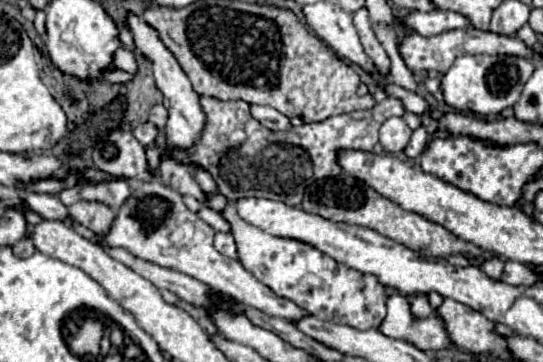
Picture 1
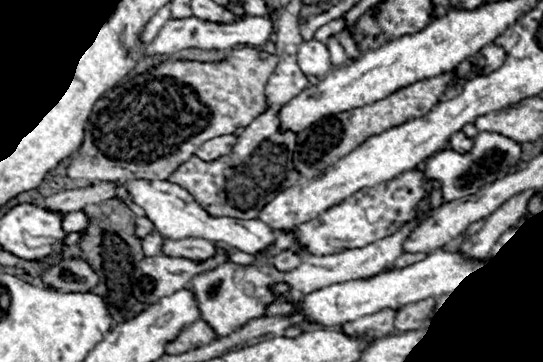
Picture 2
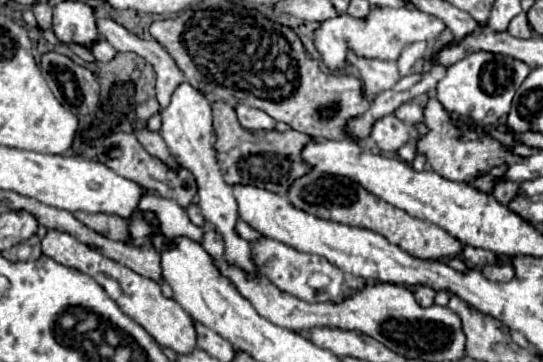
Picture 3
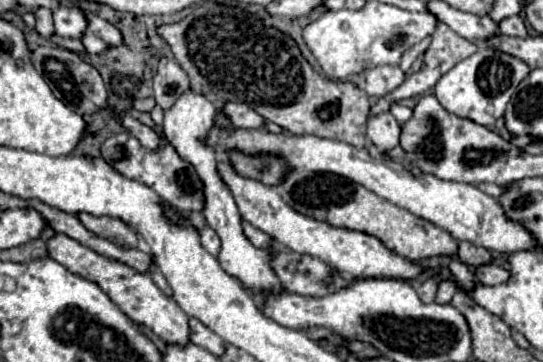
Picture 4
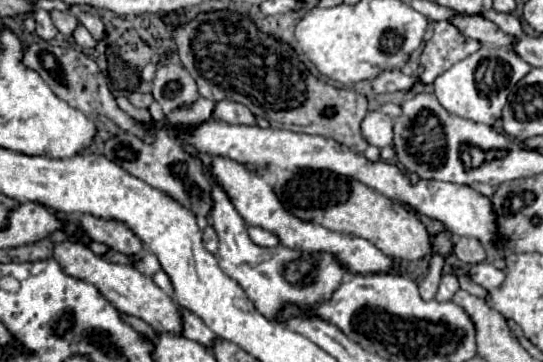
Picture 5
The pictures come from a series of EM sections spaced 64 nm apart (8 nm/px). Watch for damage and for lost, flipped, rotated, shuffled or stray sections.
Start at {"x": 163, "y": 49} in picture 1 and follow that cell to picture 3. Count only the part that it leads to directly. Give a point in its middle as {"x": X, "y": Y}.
{"x": 187, "y": 124}

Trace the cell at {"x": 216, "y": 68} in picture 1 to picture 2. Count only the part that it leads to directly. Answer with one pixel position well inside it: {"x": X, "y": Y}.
{"x": 147, "y": 128}

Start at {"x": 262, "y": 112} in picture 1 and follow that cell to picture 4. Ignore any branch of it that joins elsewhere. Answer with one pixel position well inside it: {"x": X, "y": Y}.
{"x": 242, "y": 115}

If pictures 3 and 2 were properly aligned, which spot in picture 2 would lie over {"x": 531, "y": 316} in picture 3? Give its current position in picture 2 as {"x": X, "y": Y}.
{"x": 542, "y": 69}

